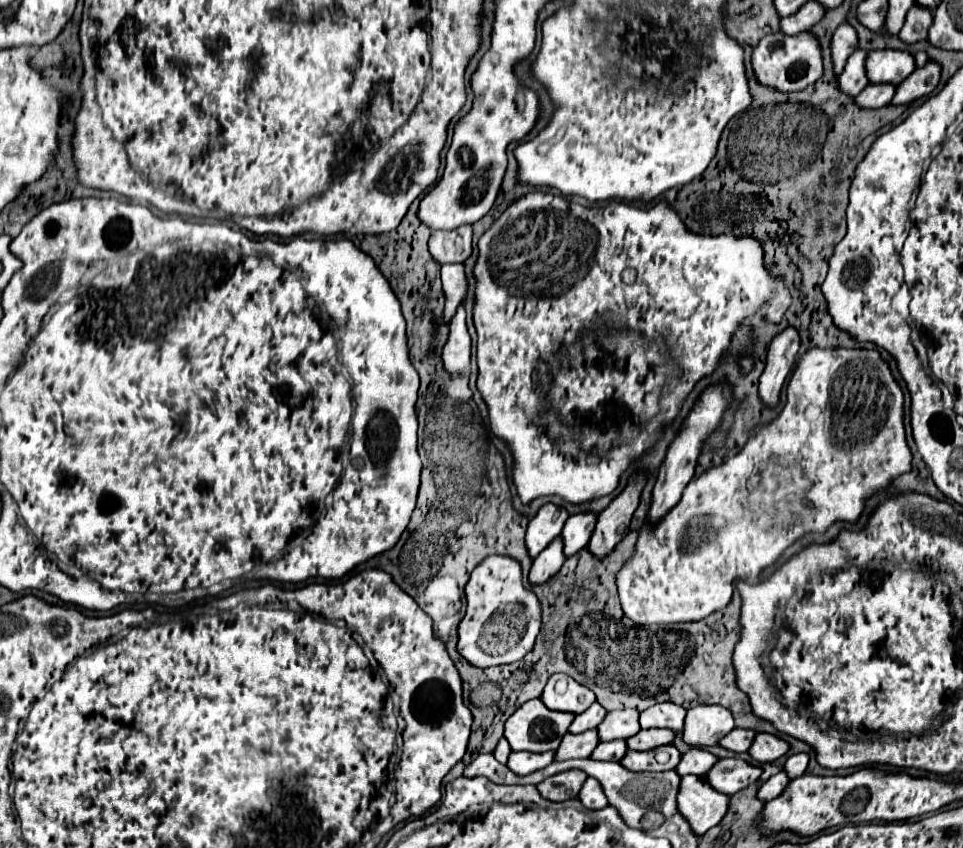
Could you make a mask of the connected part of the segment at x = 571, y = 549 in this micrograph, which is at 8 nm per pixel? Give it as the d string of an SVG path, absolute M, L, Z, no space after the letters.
M574 514L566 520L562 530L562 542L564 542L564 556L570 558L572 554L578 554L590 540L592 530L596 524L596 514Z

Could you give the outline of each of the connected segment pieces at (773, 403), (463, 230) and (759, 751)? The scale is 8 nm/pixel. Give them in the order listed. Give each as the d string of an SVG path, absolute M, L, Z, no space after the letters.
M788 326L788 330L780 332L770 348L766 358L766 368L760 376L758 384L758 396L766 408L776 408L780 402L780 390L782 384L790 372L790 368L796 362L796 354L800 350L800 336L796 328Z
M460 226L450 232L436 230L428 240L428 248L438 264L464 262L472 254L472 226Z
M756 734L754 736L754 742L748 750L748 754L760 762L760 764L766 764L766 762L776 762L778 758L782 758L784 754L788 752L788 744L782 740L782 738L776 738L772 734Z

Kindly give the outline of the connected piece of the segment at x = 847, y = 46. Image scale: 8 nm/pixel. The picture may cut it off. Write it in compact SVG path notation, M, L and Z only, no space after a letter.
M840 24L830 40L830 56L832 56L832 70L838 76L844 70L848 56L858 48L856 30L850 24Z

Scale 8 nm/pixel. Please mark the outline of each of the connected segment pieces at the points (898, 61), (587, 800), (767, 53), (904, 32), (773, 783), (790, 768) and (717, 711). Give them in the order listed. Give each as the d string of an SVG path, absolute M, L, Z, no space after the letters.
M874 50L868 52L866 72L870 84L894 84L898 86L906 76L914 72L914 58L908 52L898 50Z
M586 778L584 786L582 786L580 792L578 792L578 800L580 800L582 806L588 808L588 810L600 810L600 808L608 806L606 796L604 796L604 792L602 792L602 786L600 786L594 778Z
M780 32L764 36L752 52L752 70L762 86L774 88L778 92L804 90L822 76L822 52L818 40L810 32L796 36L784 36Z
M912 6L906 14L906 22L898 34L898 38L906 44L922 42L928 34L928 28L932 24L932 12L920 6Z
M778 772L776 776L772 776L768 782L764 782L760 788L758 788L758 798L768 802L768 800L774 800L786 786L788 786L788 778L784 772Z
M792 754L784 764L784 772L788 774L790 780L794 780L806 772L806 766L808 766L808 754Z
M696 706L686 714L682 738L692 748L704 748L714 746L732 728L734 718L730 710L722 706Z

